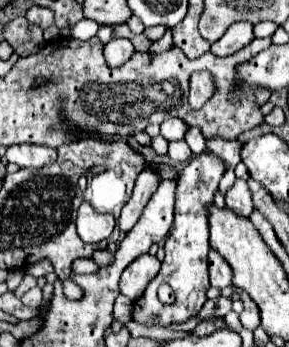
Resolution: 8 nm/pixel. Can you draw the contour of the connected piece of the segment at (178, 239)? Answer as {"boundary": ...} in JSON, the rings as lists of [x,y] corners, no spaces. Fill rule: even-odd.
{"boundary":[[[201,153],[203,157],[195,157],[181,171],[177,183],[177,201],[175,201],[175,223],[171,233],[165,239],[165,259],[157,277],[147,285],[145,293],[133,305],[133,321],[141,325],[161,325],[169,327],[171,323],[185,323],[193,315],[199,313],[203,303],[207,301],[209,275],[207,275],[207,253],[209,253],[209,225],[207,225],[207,209],[213,205],[215,191],[225,173],[225,165],[219,157],[211,153]],[[161,283],[169,283],[175,293],[175,303],[163,305],[157,299],[157,287]]]}

